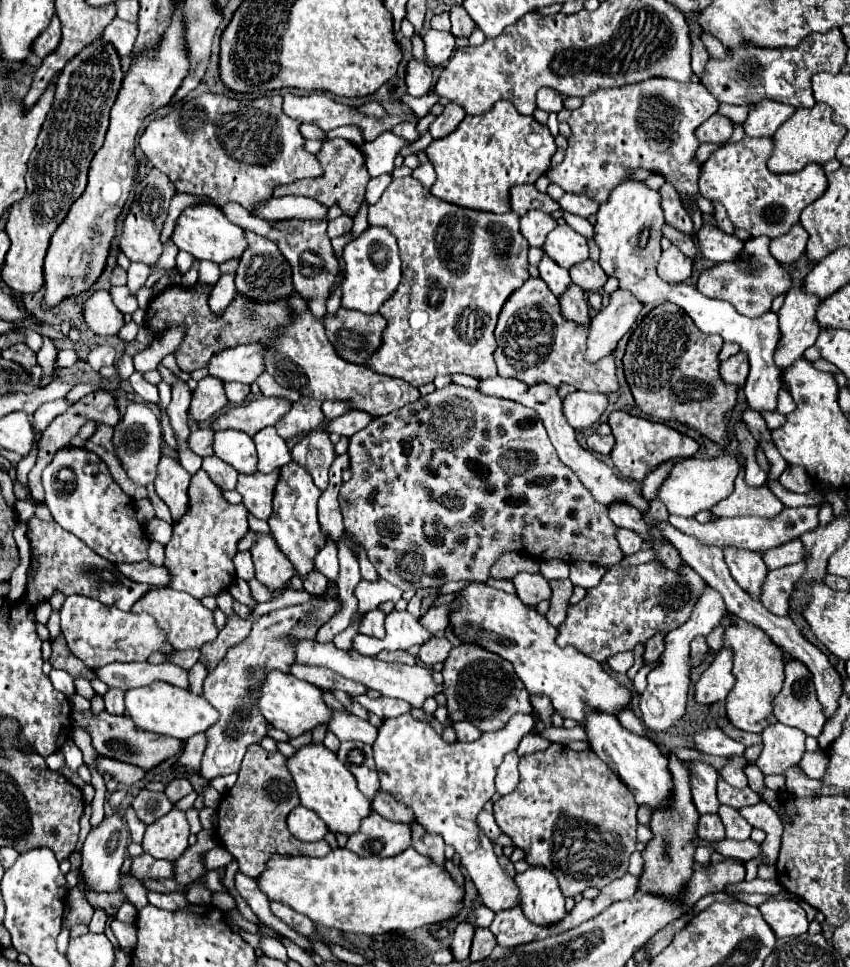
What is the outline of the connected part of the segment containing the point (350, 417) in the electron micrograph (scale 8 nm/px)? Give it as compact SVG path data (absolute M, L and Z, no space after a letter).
M348 411L336 419L330 419L326 425L324 425L324 431L326 433L338 433L342 437L352 437L354 433L358 433L360 429L364 429L368 423L370 423L370 415L368 413L362 413L362 411Z

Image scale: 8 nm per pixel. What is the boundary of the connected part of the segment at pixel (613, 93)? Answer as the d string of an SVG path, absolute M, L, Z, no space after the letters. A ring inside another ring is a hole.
M646 79L634 85L624 85L624 87L612 87L612 89L598 89L590 93L584 103L572 111L568 125L572 135L568 137L568 149L564 161L546 171L546 177L552 183L558 183L564 191L570 193L584 193L592 197L598 203L606 203L612 189L618 187L620 183L628 181L628 177L636 169L646 169L650 173L662 175L666 183L670 183L678 195L682 205L696 207L698 199L698 175L700 175L700 163L694 161L696 149L698 149L698 139L694 135L696 127L702 125L710 115L718 111L720 103L710 97L708 89L700 83L678 83L672 79Z

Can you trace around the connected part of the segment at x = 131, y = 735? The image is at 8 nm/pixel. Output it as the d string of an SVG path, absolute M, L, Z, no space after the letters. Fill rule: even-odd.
M86 711L86 713L74 713L72 721L74 721L76 727L86 727L90 731L94 747L98 749L98 753L102 753L102 757L124 761L124 763L136 765L144 771L150 771L150 769L158 767L162 761L166 761L170 757L176 757L182 751L182 741L178 741L174 737L154 735L150 731L138 729L128 715L118 717L118 715L108 715L106 711L102 711L100 715L92 715L90 711Z

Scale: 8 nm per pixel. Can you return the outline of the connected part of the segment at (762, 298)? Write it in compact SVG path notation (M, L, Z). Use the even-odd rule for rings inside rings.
M752 237L746 241L742 257L734 263L720 263L708 271L704 271L698 279L698 291L710 299L728 301L734 309L746 317L758 317L770 311L772 299L786 293L790 289L790 275L784 271L778 261L768 251L768 237Z

